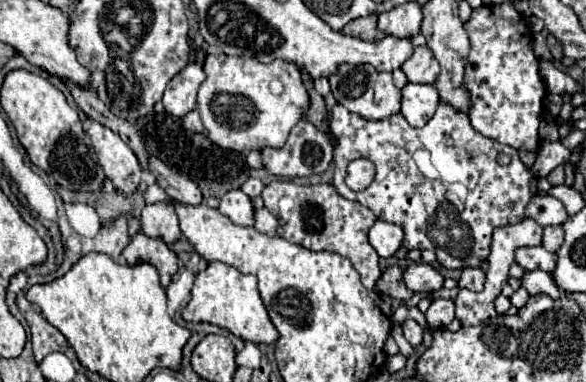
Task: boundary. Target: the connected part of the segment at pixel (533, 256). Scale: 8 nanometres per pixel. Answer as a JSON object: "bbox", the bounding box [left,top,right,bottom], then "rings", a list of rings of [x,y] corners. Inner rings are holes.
{"bbox":[516,245,556,273],"rings":[[[538,245],[538,247],[518,247],[516,249],[516,263],[524,271],[542,269],[542,271],[552,273],[554,267],[556,267],[556,255],[546,251],[542,245]]]}

